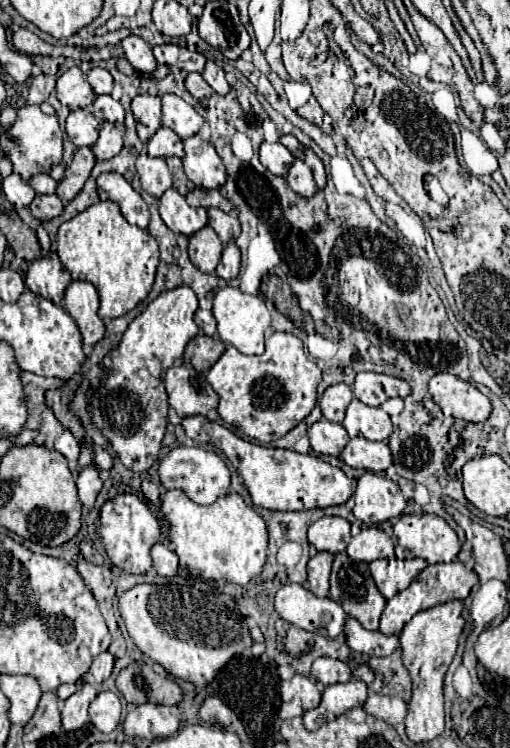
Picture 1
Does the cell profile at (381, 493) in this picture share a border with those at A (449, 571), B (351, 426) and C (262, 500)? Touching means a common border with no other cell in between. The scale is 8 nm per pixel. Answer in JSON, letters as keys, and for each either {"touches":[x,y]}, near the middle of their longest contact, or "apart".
{"A":"apart","B":"apart","C":{"touches":[354,488]}}

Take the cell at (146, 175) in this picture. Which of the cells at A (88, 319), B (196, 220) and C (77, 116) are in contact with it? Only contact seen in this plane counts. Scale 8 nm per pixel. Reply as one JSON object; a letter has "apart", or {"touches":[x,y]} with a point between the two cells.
{"A":"apart","B":{"touches":[163,193]},"C":"apart"}

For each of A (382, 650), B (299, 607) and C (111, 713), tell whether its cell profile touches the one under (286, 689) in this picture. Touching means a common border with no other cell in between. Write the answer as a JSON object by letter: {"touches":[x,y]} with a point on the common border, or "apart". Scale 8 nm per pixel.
{"A":"apart","B":"apart","C":"apart"}

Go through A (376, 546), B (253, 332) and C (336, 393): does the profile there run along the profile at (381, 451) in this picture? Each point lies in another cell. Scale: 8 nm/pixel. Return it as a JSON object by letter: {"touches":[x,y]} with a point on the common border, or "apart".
{"A":"apart","B":"apart","C":"apart"}

